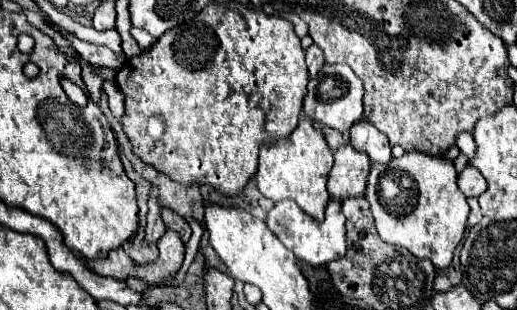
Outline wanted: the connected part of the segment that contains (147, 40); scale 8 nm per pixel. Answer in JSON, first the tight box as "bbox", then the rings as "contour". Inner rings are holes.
{"bbox":[130,27,156,51],"contour":[[[132,27],[130,33],[132,33],[132,37],[138,41],[138,45],[140,45],[142,51],[148,51],[148,49],[154,45],[154,41],[156,41],[156,39],[154,39],[152,35],[148,35],[144,29],[134,29],[134,27]]]}

